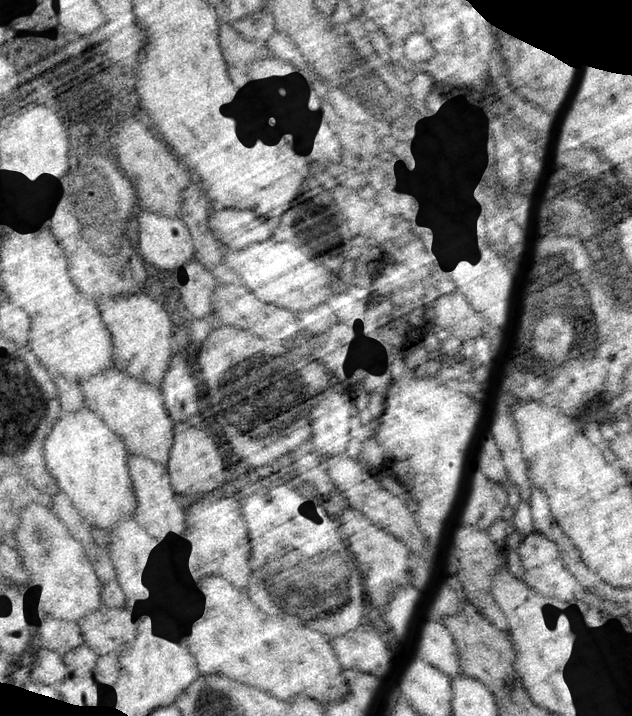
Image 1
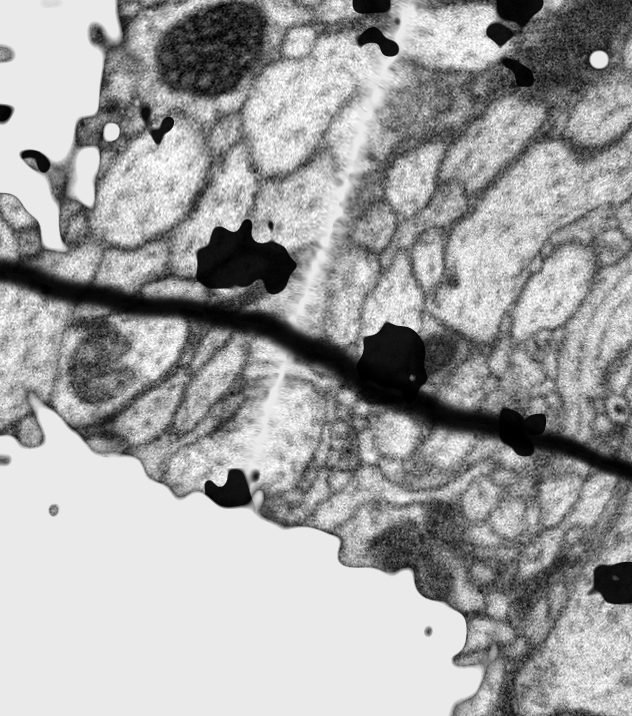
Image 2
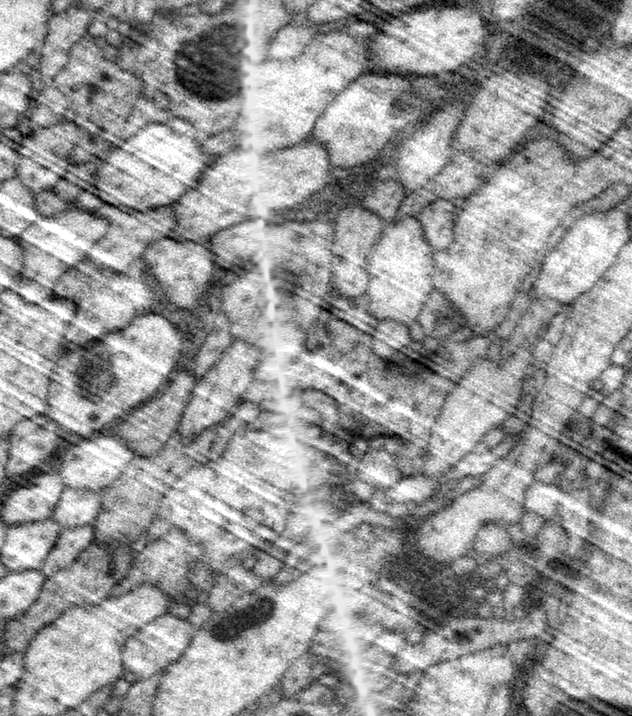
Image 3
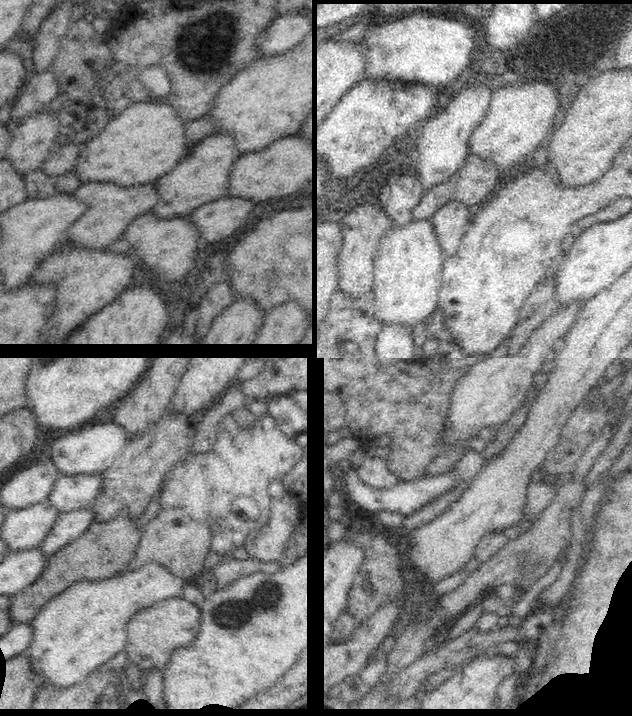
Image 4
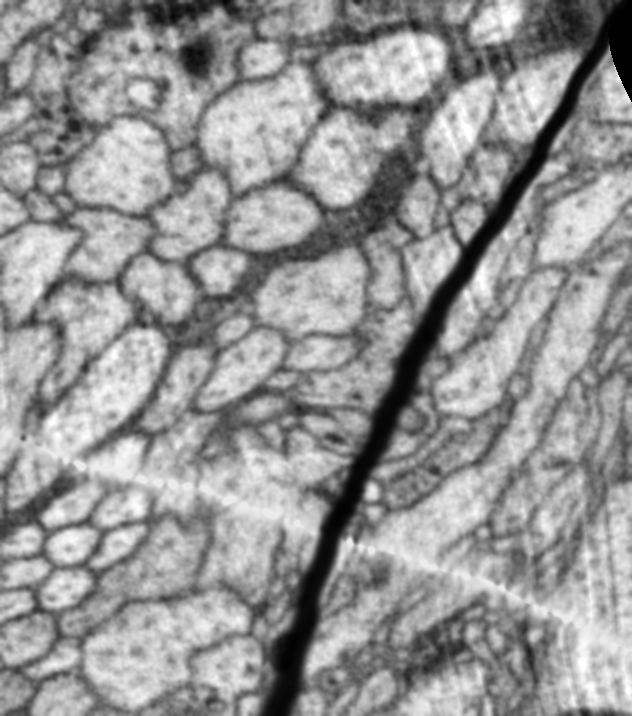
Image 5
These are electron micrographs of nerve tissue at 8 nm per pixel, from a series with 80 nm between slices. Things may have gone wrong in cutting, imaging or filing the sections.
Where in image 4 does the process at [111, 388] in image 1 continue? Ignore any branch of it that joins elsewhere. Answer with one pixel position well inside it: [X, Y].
[200, 178]

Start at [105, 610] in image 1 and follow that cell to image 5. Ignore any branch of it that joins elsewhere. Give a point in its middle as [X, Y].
[0, 210]

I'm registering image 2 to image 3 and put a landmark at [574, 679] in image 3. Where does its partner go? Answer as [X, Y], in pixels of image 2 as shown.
[562, 692]

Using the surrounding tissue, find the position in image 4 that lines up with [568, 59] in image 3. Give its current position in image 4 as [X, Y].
[566, 90]

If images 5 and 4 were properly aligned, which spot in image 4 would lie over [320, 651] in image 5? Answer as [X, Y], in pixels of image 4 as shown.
[344, 657]

